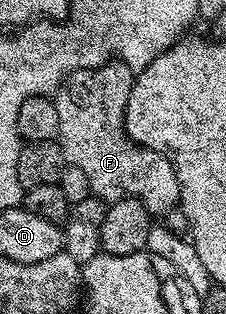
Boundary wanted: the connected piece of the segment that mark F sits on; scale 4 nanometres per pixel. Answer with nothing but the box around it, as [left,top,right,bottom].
[54,58,180,218]

